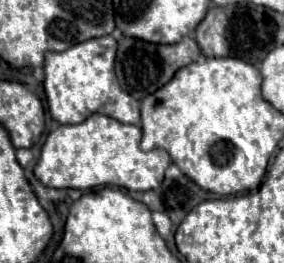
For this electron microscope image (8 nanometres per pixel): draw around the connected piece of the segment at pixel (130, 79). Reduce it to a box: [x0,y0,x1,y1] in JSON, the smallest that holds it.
[117,37,199,99]

